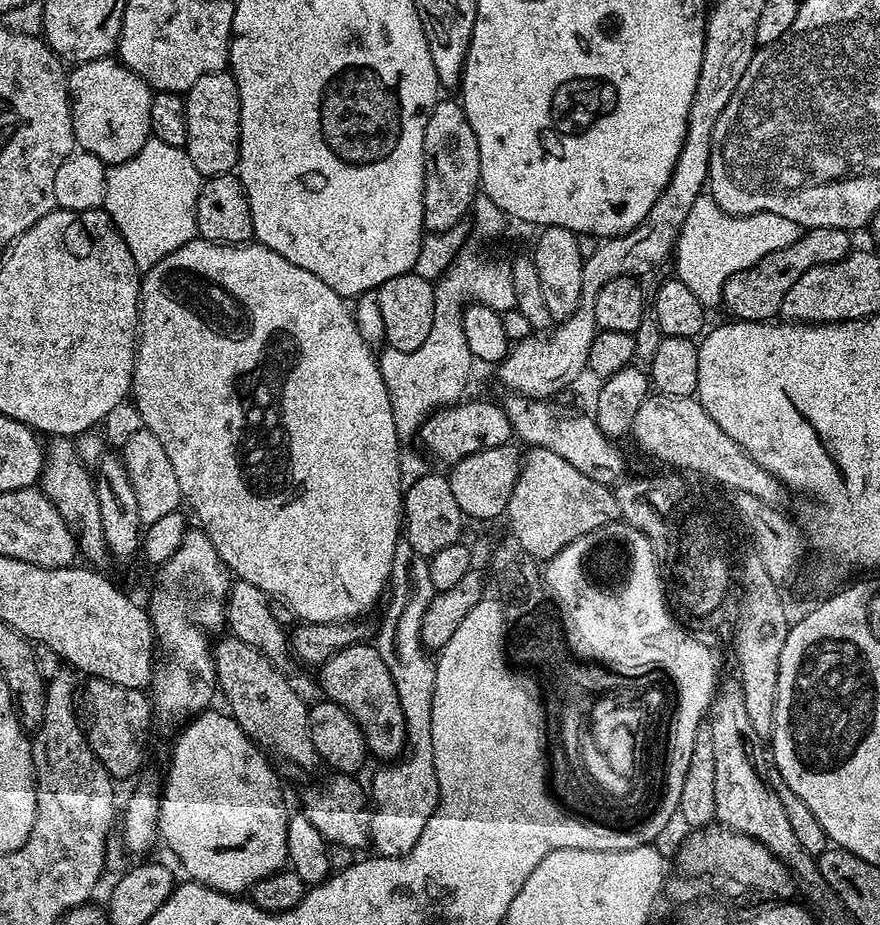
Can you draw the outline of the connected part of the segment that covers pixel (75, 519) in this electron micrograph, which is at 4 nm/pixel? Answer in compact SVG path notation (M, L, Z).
M53 436L47 441L44 450L44 469L38 481L39 487L45 496L52 501L52 504L58 510L58 514L62 514L62 518L76 533L76 542L78 552L81 557L84 556L89 565L100 566L104 559L109 559L108 543L102 534L102 513L98 511L98 494L96 493L96 482L93 473L90 471L89 465L80 459L80 455L76 452L75 443L66 436Z

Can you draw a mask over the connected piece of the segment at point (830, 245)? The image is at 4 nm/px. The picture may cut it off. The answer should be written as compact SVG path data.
M809 228L801 231L794 246L786 246L786 250L774 250L774 254L766 254L766 258L762 258L754 266L734 274L724 283L722 304L723 307L728 307L729 317L771 321L779 313L782 300L791 286L802 274L819 264L838 263L847 258L854 248L854 243L848 236L851 235L842 228Z

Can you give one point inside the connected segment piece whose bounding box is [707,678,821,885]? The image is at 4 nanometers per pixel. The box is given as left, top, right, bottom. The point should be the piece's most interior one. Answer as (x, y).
(745, 802)

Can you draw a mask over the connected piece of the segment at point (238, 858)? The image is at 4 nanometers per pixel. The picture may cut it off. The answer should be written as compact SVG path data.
M205 710L189 719L188 724L180 732L180 737L176 740L176 745L172 748L172 761L168 764L168 773L164 776L164 788L160 792L160 831L158 833L161 841L168 843L168 848L180 859L180 864L189 872L191 879L197 884L204 884L207 888L213 888L219 892L224 892L227 896L240 896L247 893L258 881L267 876L274 875L281 871L289 863L288 851L286 850L286 826L290 809L284 801L284 792L280 789L280 780L276 777L276 772L272 769L273 761L262 751L256 741L251 740L240 729L240 723L233 720L231 715L223 711L212 712Z

